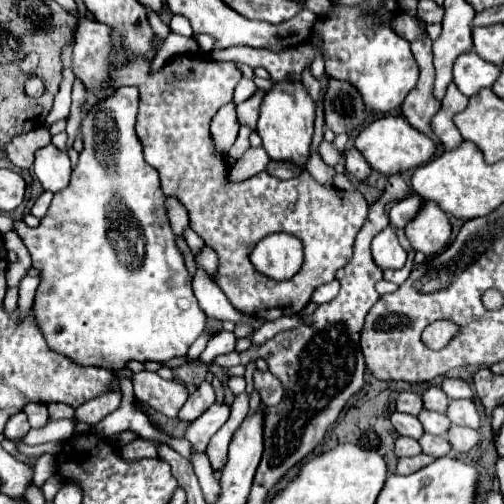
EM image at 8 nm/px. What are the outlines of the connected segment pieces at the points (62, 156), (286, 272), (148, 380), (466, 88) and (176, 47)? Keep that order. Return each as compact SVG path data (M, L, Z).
M55 145L39 149L35 155L35 175L39 177L45 191L61 191L71 181L71 161L69 155Z
M273 233L257 243L249 255L257 271L271 279L289 279L303 265L303 245L287 233Z
M143 371L133 377L135 397L147 403L151 409L161 411L167 417L177 417L179 409L187 401L187 387L181 381L161 379L157 373Z
M475 51L463 53L453 67L453 83L467 97L479 93L485 87L493 87L501 69L485 59L481 59Z
M171 32L162 43L162 47L159 48L158 55L151 65L151 71L157 71L157 69L161 68L167 60L171 59L177 53L197 54L199 47L194 36L186 37Z

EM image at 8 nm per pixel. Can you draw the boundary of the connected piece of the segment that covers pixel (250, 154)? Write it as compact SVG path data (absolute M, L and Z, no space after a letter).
M263 146L250 147L244 155L235 161L229 179L231 181L243 181L249 179L253 175L257 175L259 171L263 171L269 165L270 158Z

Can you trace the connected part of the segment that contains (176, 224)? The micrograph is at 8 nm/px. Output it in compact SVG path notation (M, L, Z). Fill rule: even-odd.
M167 197L167 213L169 213L169 221L173 227L173 233L183 237L183 231L189 227L189 217L187 217L187 209L173 197Z

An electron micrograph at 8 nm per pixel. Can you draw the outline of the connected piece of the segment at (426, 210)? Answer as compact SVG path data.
M425 201L421 213L405 227L405 233L415 251L437 255L451 239L451 223L449 217L437 209L437 203Z

